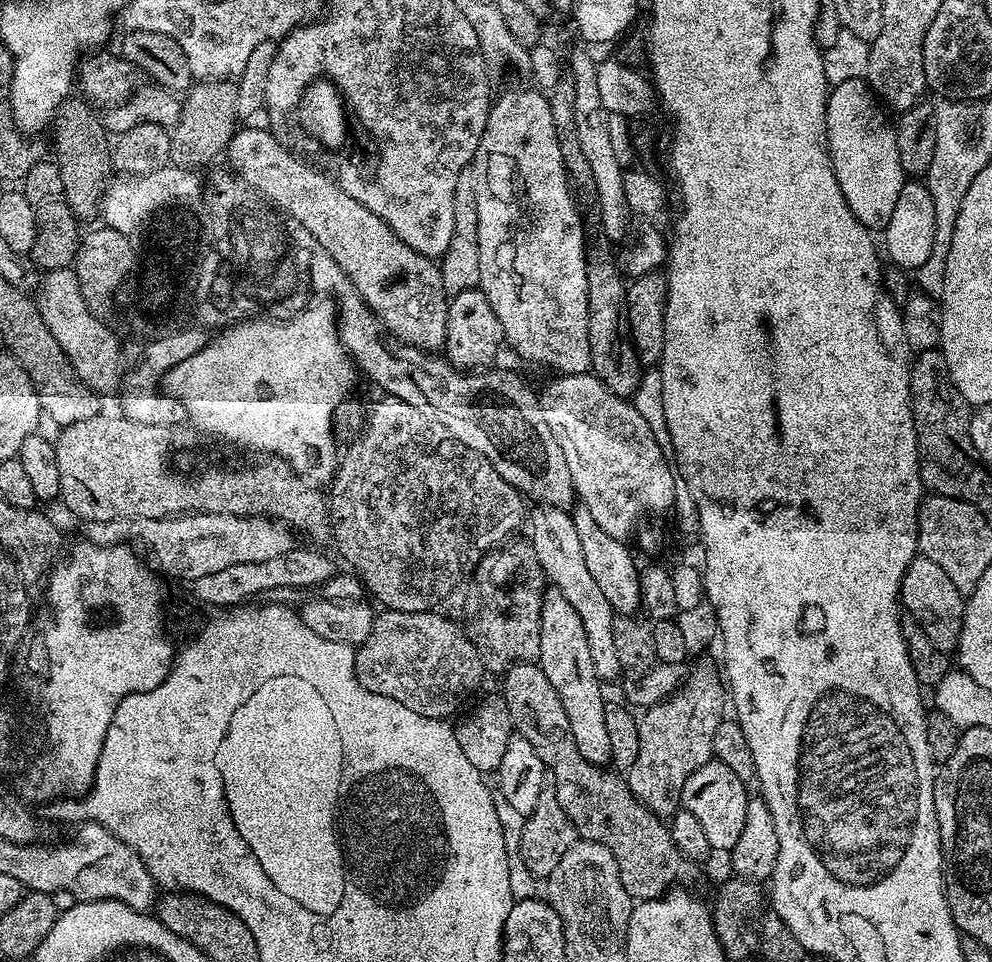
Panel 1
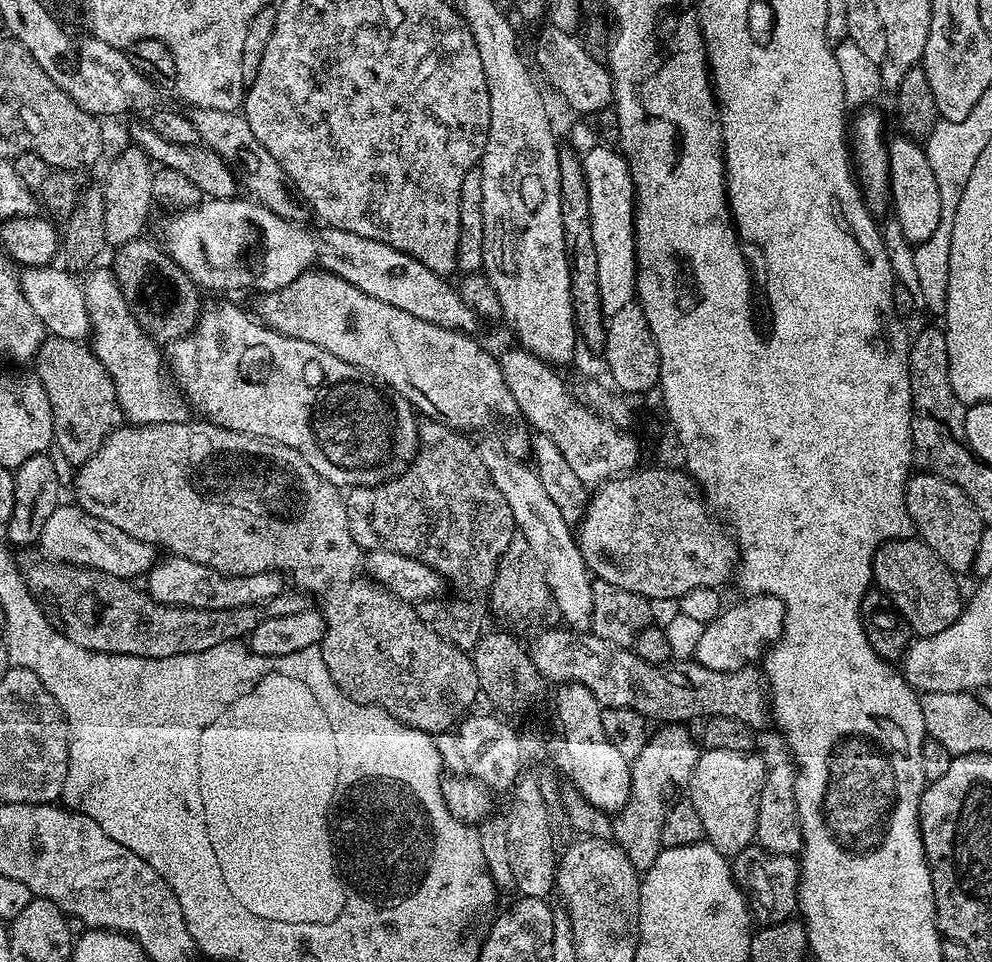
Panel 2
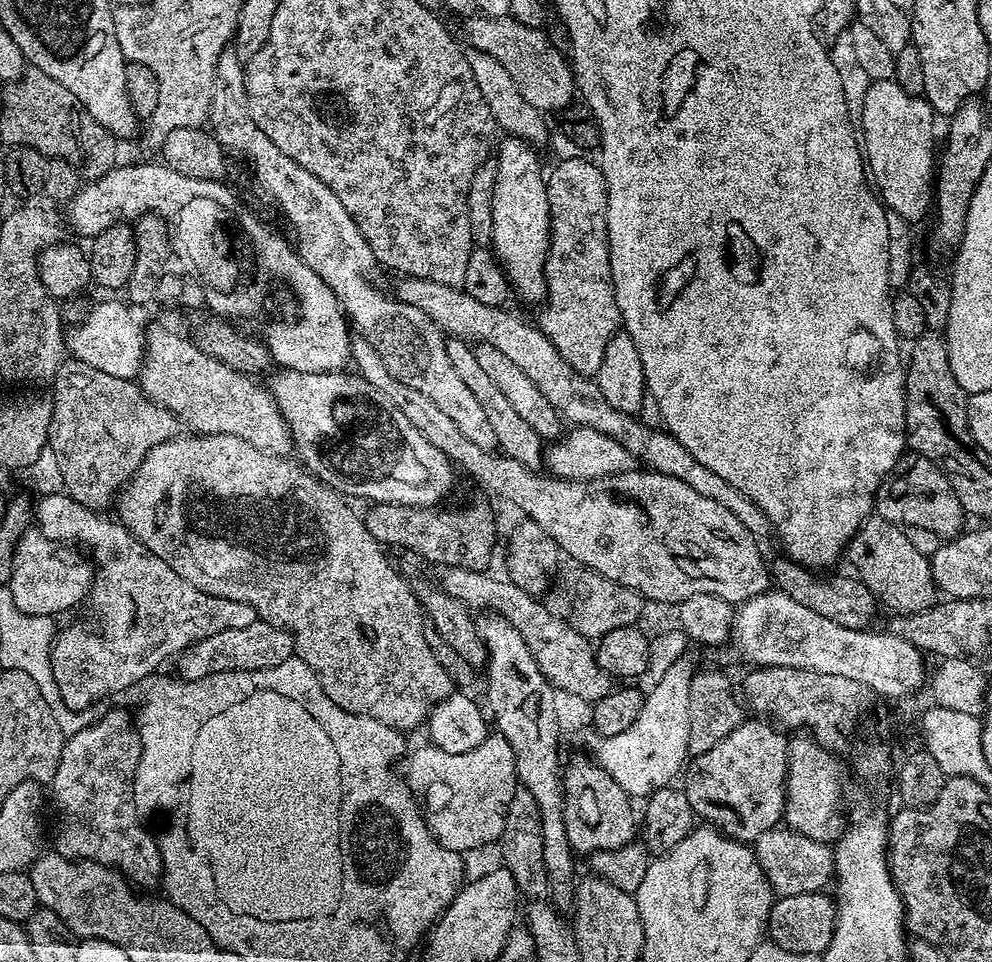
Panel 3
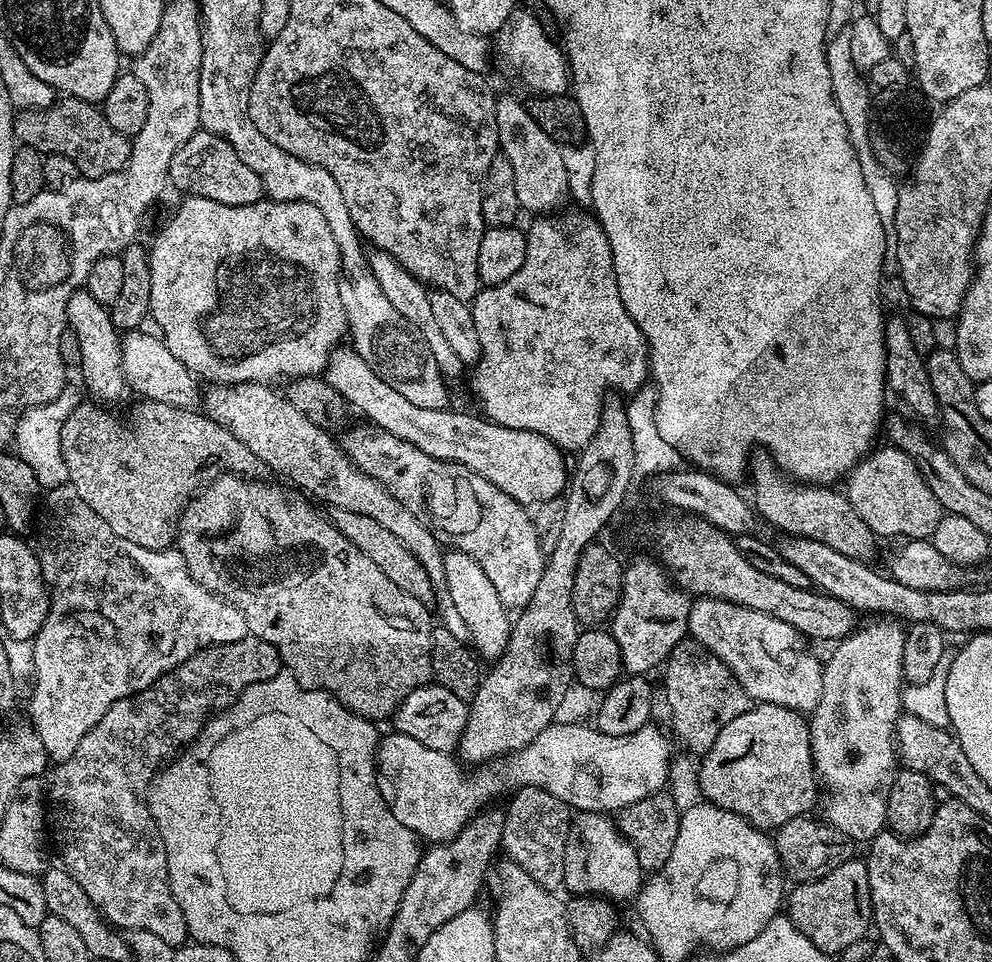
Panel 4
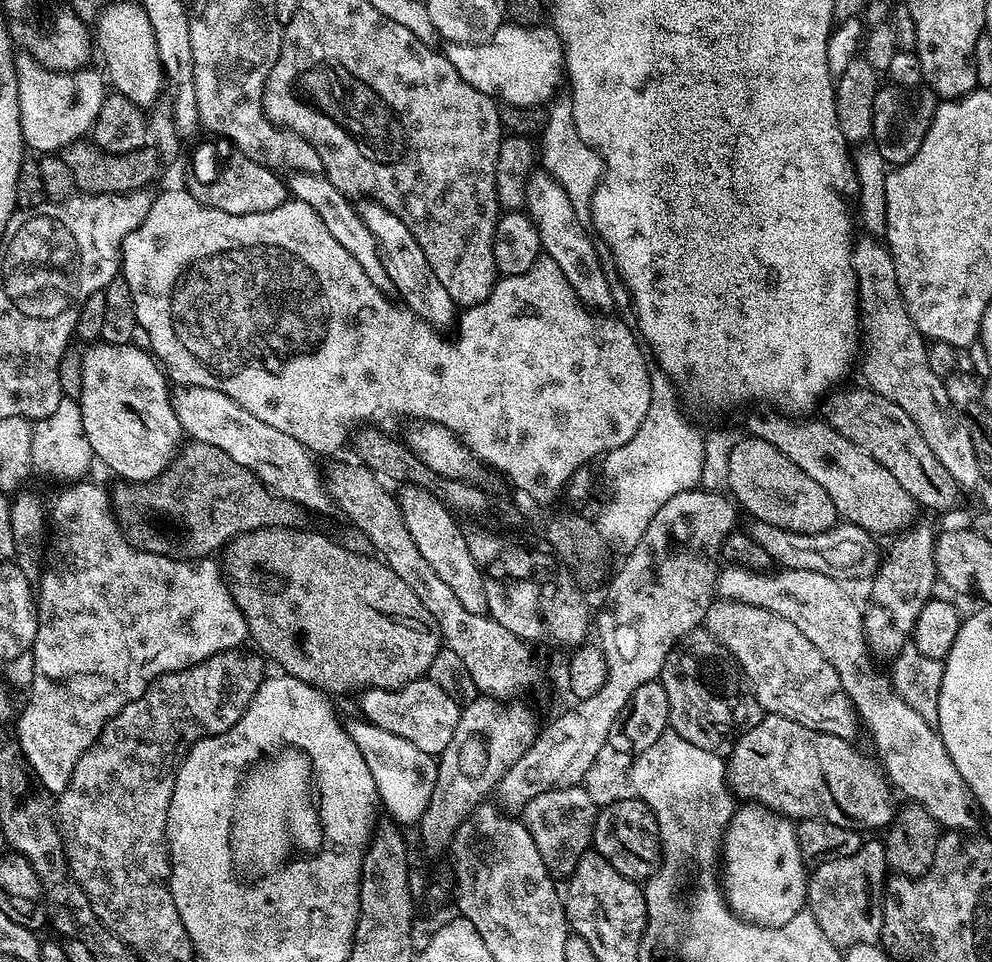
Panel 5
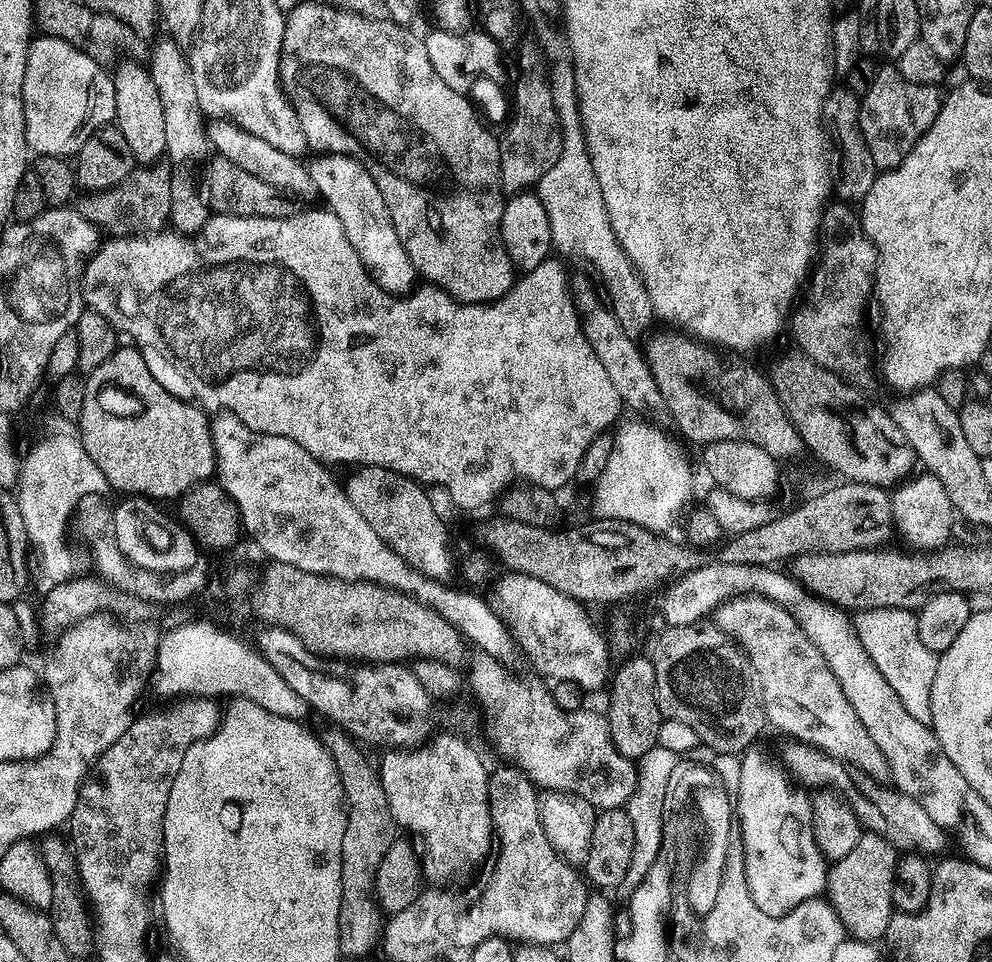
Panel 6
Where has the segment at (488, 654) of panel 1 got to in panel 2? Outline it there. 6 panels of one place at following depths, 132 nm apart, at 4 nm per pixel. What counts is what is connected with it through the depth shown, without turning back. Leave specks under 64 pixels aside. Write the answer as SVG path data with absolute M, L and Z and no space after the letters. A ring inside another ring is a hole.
M518 534L513 535L510 546L498 562L490 589L491 596L492 608L496 611L497 618L505 620L508 624L517 624L520 628L532 628L531 630L543 630L557 623L558 613L550 586L540 570L540 565L532 556L532 551L528 549L526 538Z

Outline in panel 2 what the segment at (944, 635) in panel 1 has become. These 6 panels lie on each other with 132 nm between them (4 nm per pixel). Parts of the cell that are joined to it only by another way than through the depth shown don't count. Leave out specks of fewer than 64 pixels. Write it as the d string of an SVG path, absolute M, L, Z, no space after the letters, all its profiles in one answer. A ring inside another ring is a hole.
M911 536L900 540L885 540L874 554L872 579L879 591L892 599L892 607L904 617L911 631L917 636L933 636L952 626L963 612L964 594L960 592L957 575L919 537Z

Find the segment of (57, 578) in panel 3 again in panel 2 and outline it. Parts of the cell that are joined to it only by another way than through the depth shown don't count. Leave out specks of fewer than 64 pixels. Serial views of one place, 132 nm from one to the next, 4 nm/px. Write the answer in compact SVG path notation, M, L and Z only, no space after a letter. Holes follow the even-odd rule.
M61 502L56 507L46 526L42 526L38 544L44 547L43 555L49 560L75 564L81 568L97 568L100 572L125 578L143 577L152 571L153 564L158 560L156 545L134 538L118 530L118 526L102 522L102 518L86 514L86 510L82 510L75 502Z

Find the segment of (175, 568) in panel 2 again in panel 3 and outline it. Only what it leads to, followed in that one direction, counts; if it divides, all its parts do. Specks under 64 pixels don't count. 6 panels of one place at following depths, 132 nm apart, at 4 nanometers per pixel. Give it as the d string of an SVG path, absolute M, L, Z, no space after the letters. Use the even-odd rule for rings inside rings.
M64 492L41 495L39 499L34 508L38 531L60 544L83 546L94 561L90 601L92 600L92 608L100 619L100 628L83 628L76 624L65 632L63 629L54 641L52 673L56 692L70 707L88 708L95 700L100 700L111 692L124 692L127 688L134 687L139 680L147 681L157 671L156 660L171 661L185 648L191 648L202 638L210 638L210 634L218 634L221 630L238 630L242 626L250 626L258 619L254 606L203 592L198 586L182 578L170 566L166 566L166 562L162 562L158 554L146 550L146 546L135 540L127 528L115 519L107 520L104 517L107 515L82 506L73 496Z

